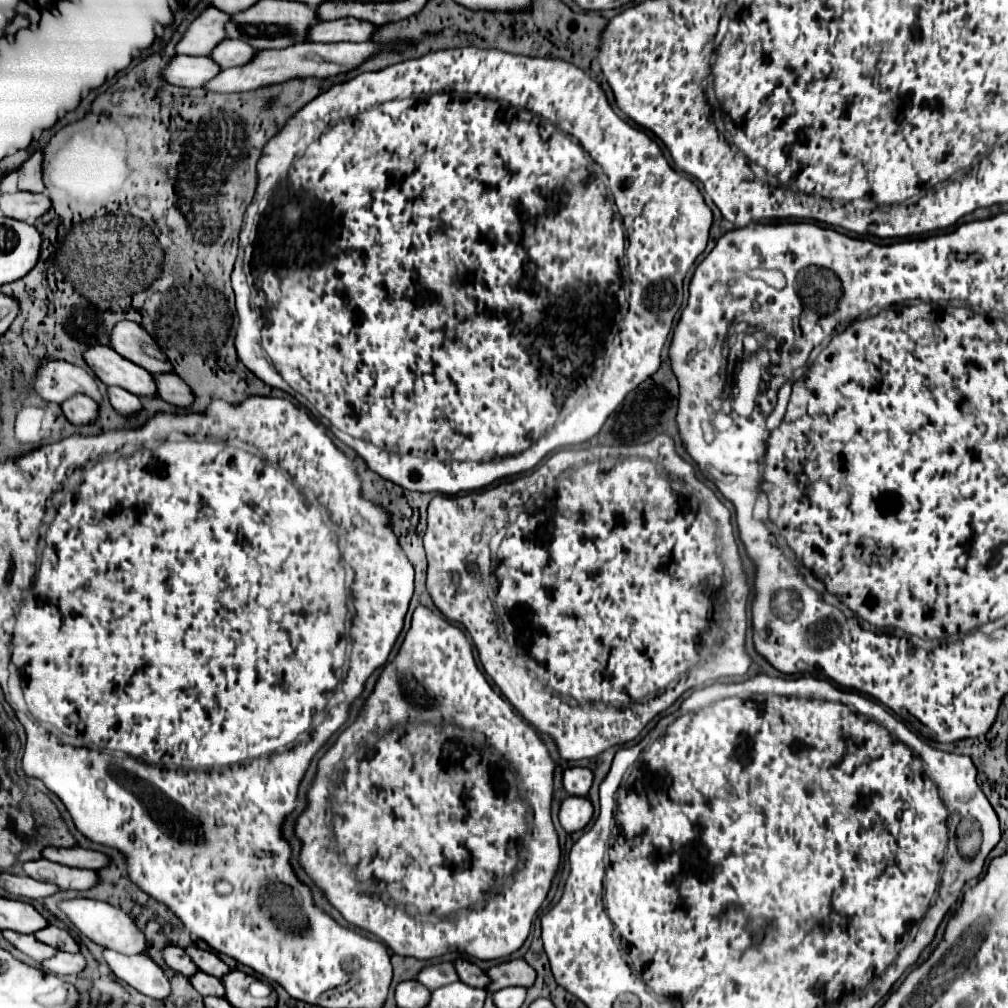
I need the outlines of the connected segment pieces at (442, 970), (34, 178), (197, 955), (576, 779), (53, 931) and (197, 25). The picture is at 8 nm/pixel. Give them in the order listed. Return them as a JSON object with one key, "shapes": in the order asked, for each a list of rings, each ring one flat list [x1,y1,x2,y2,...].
{"shapes":[[[439,962,439,964,431,964,431,966,425,966,419,974,417,974,417,980,425,984,425,988,433,990,433,988,439,988,439,986,445,986,445,984,451,984,457,978,457,972,453,968,451,962]],[[33,152,21,164,21,174,19,174,19,180,17,180,17,190,45,192,45,186,43,186,43,180,41,180,41,152]],[[187,946,185,952,187,952,187,956,197,964,197,968,199,968,201,972,207,972,207,974,211,974,211,976,215,976,215,978,221,978,223,974,229,972,229,966,227,966,215,952,201,950,201,948,197,948,197,946]],[[567,768,563,772,563,788,571,796,587,796,593,782,589,768]],[[47,926,47,928,43,928,43,930,37,930,37,932,35,932,35,938,41,940,41,942,45,942,45,944,49,944,49,946,53,946,53,948,57,948,57,950,79,952,77,942,75,942,65,930,61,930,61,928,57,928,57,926]],[[205,8,185,30,181,40,175,46,177,54,189,54,189,56,205,56,213,46,217,46,225,38,225,22,229,20,229,14,217,10,217,8]]]}

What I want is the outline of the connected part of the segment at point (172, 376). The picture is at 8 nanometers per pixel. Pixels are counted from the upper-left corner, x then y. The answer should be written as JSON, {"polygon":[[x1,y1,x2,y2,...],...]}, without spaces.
{"polygon":[[175,372,153,374,153,380,157,386,157,396,163,398,165,402,175,406,189,406,193,402,189,386]]}

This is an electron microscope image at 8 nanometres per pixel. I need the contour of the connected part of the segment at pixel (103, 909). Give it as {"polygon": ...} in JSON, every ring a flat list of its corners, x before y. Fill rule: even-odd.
{"polygon":[[71,898,71,900,59,900,59,910,95,944,103,946,103,948,111,948,123,954,139,954,145,952,145,936,141,930,137,930,135,922,129,918,129,914,125,914,123,910,107,904,107,902,99,902,99,900,89,900,89,898]]}

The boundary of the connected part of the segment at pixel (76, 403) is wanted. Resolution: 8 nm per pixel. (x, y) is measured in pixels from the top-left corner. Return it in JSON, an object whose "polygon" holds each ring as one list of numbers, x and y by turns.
{"polygon":[[73,394,73,398,67,398,61,404,61,408,73,424,87,424,97,416,97,402,85,394]]}

